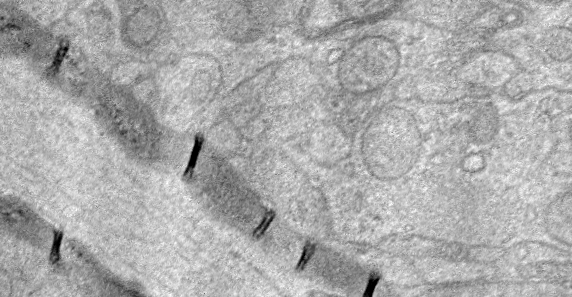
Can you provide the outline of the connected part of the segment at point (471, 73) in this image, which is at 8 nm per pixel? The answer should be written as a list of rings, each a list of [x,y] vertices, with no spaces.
[[[496,48],[473,53],[456,68],[455,77],[491,91],[502,91],[504,85],[520,70],[517,61]]]

